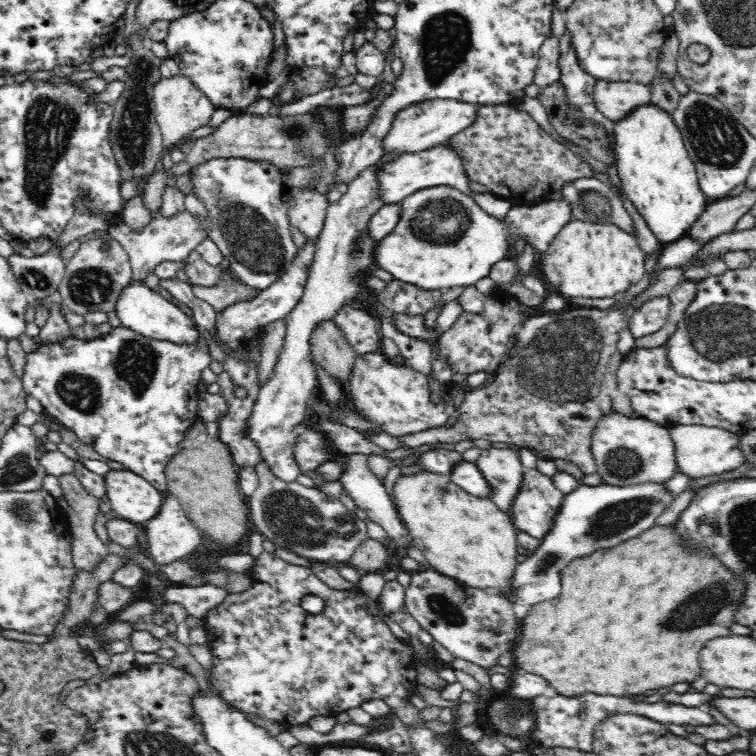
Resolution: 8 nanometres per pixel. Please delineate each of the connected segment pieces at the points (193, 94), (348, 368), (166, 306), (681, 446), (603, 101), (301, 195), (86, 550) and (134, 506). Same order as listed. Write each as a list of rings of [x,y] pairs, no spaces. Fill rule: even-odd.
[[[183,75],[162,78],[154,84],[153,101],[156,105],[156,120],[164,138],[167,151],[180,146],[193,131],[208,124],[213,108],[205,94],[196,88],[196,85]]]
[[[333,320],[322,321],[310,336],[314,360],[342,387],[350,378],[358,354]]]
[[[131,280],[118,295],[114,310],[121,326],[132,329],[148,338],[175,343],[195,343],[199,332],[192,317],[186,315],[175,303],[164,299],[141,280]]]
[[[696,423],[672,425],[670,435],[676,443],[676,463],[678,472],[688,474],[692,479],[722,475],[746,464],[746,453],[740,447],[742,434],[724,429],[724,427],[697,425]]]
[[[598,81],[593,97],[597,109],[612,124],[624,120],[640,106],[652,104],[652,89],[636,82]]]
[[[291,189],[287,203],[289,223],[298,228],[308,241],[317,240],[325,222],[327,195],[313,190]]]
[[[64,474],[58,477],[62,488],[62,495],[69,503],[67,518],[71,524],[73,536],[73,559],[79,571],[92,576],[96,574],[96,568],[109,556],[107,546],[98,538],[94,530],[95,520],[100,510],[101,498],[95,498],[81,484],[74,474]]]
[[[112,469],[104,478],[107,483],[106,498],[112,503],[112,509],[118,519],[143,525],[155,518],[165,504],[165,492],[158,490],[148,480],[130,471],[130,469]]]

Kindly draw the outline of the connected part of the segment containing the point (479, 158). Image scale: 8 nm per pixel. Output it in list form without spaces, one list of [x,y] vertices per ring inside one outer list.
[[[515,103],[480,105],[478,118],[469,128],[452,137],[450,142],[460,151],[468,180],[486,186],[490,193],[503,197],[513,206],[518,204],[533,206],[550,199],[559,199],[562,197],[560,189],[564,183],[575,178],[593,177],[593,172],[586,163],[562,143],[554,140],[548,132],[542,130],[538,122],[526,110],[519,110]]]

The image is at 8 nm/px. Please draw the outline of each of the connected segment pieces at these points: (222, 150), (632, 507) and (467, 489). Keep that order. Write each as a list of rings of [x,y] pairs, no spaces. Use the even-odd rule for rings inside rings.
[[[312,111],[284,116],[284,118],[269,114],[233,115],[219,125],[212,134],[194,140],[194,144],[191,144],[190,150],[181,162],[174,163],[168,169],[157,169],[152,176],[149,176],[142,200],[150,208],[152,215],[157,216],[168,178],[182,176],[195,166],[213,158],[264,159],[272,161],[280,169],[286,170],[292,165],[307,165],[310,161],[317,161],[325,148],[326,133],[324,133],[321,124],[315,120]]]
[[[640,482],[628,486],[604,483],[599,486],[579,485],[567,494],[550,534],[542,539],[542,545],[516,566],[512,578],[514,594],[508,596],[508,600],[512,604],[533,605],[556,598],[561,594],[561,570],[574,557],[588,556],[594,550],[605,550],[636,538],[656,524],[675,498],[677,494],[671,492],[667,482]]]
[[[464,461],[462,464],[454,466],[450,476],[454,484],[464,490],[464,493],[472,495],[472,497],[488,499],[492,498],[492,494],[494,494],[492,484],[484,477],[476,463]]]

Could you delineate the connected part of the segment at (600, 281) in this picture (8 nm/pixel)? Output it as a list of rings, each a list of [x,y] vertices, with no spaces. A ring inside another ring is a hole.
[[[571,219],[560,229],[542,254],[542,272],[545,282],[550,282],[560,294],[572,298],[612,298],[620,296],[632,284],[638,284],[645,278],[644,255],[645,252],[640,248],[637,236],[624,231],[614,223]]]

